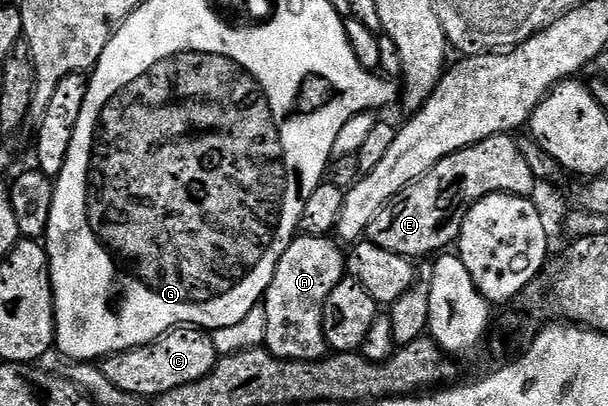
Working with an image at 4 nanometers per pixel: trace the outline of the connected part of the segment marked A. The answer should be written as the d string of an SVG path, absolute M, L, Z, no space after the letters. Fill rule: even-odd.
M301 233L293 238L286 252L282 252L282 260L278 260L278 268L274 268L274 276L262 299L266 312L264 346L274 356L282 360L318 360L329 353L328 341L324 335L326 300L330 292L334 292L336 285L346 277L346 254L339 248L341 249L331 237L319 238L313 234Z

